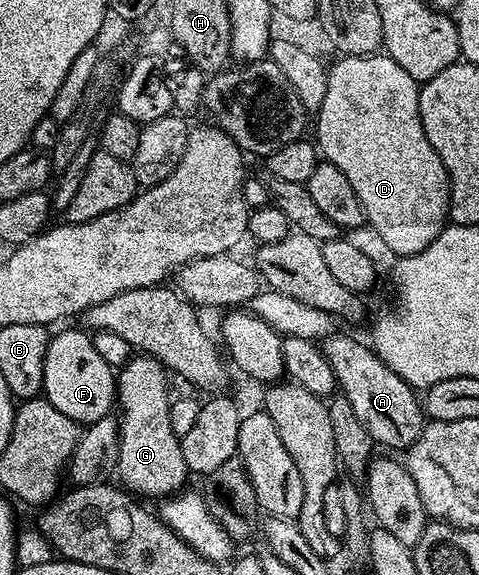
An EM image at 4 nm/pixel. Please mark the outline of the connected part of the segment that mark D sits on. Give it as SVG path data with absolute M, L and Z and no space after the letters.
M382 53L356 58L343 56L338 60L340 62L327 71L329 86L325 88L325 104L321 104L317 111L319 123L315 130L319 133L318 149L326 161L349 176L349 184L353 184L353 192L357 192L366 225L375 229L376 236L395 256L421 252L429 248L429 244L433 244L444 226L448 225L451 181L447 179L447 169L445 164L441 164L441 156L437 156L433 144L429 144L429 136L425 136L425 128L421 124L420 83L415 82L401 64Z

